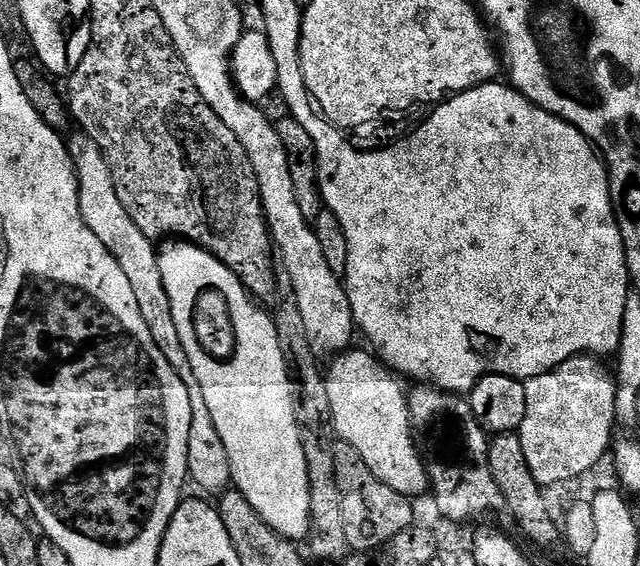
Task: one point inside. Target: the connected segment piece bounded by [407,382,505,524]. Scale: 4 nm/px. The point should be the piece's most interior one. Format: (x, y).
(457, 461)

